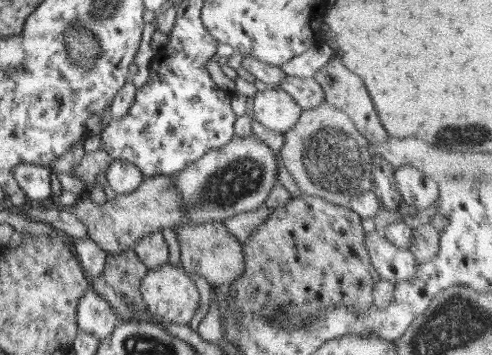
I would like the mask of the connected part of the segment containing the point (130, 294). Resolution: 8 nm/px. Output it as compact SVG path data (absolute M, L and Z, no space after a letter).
M126 249L120 254L110 254L105 258L104 270L99 276L90 278L91 288L106 299L106 302L116 311L119 322L141 321L148 311L140 294L140 285L148 270L138 258L135 249Z

